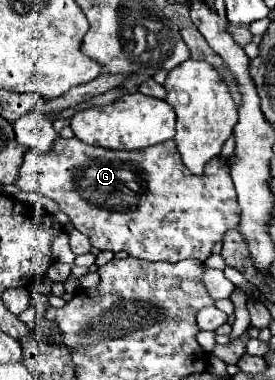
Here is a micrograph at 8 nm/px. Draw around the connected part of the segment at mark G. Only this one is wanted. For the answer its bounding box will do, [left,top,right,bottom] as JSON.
[17,137,241,263]

